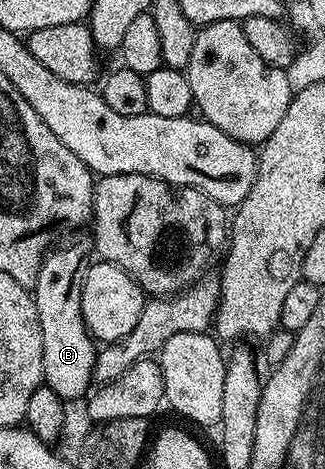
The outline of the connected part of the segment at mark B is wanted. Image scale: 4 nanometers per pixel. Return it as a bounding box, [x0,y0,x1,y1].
[33,240,96,402]

